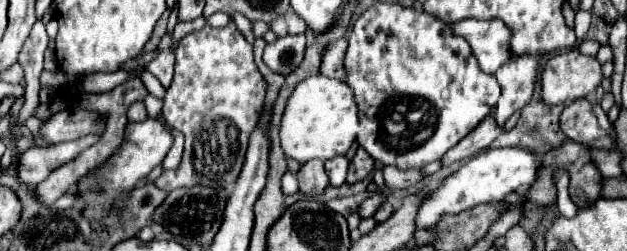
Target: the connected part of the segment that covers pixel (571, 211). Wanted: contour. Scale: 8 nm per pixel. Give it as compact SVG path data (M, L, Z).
M566 171L557 176L557 207L561 215L572 218L577 214L578 208L569 196L569 174Z

